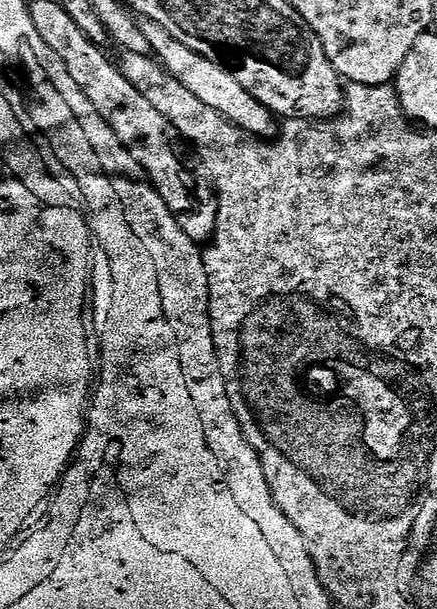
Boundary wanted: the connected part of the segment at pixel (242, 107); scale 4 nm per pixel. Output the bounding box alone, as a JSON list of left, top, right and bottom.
[141,20,278,140]

